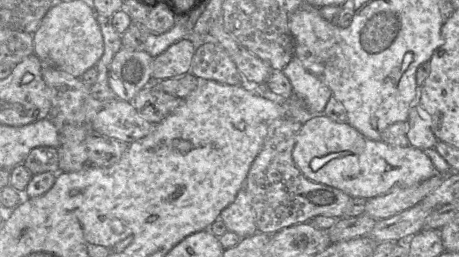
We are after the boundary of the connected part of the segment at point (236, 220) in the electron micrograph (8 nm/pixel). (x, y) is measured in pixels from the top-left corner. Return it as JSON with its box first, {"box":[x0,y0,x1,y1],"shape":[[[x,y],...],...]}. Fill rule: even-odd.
{"box":[219,188,257,239],"shape":[[[241,188],[234,201],[219,214],[227,231],[236,233],[241,239],[257,232],[255,212],[251,197],[245,188]]]}

